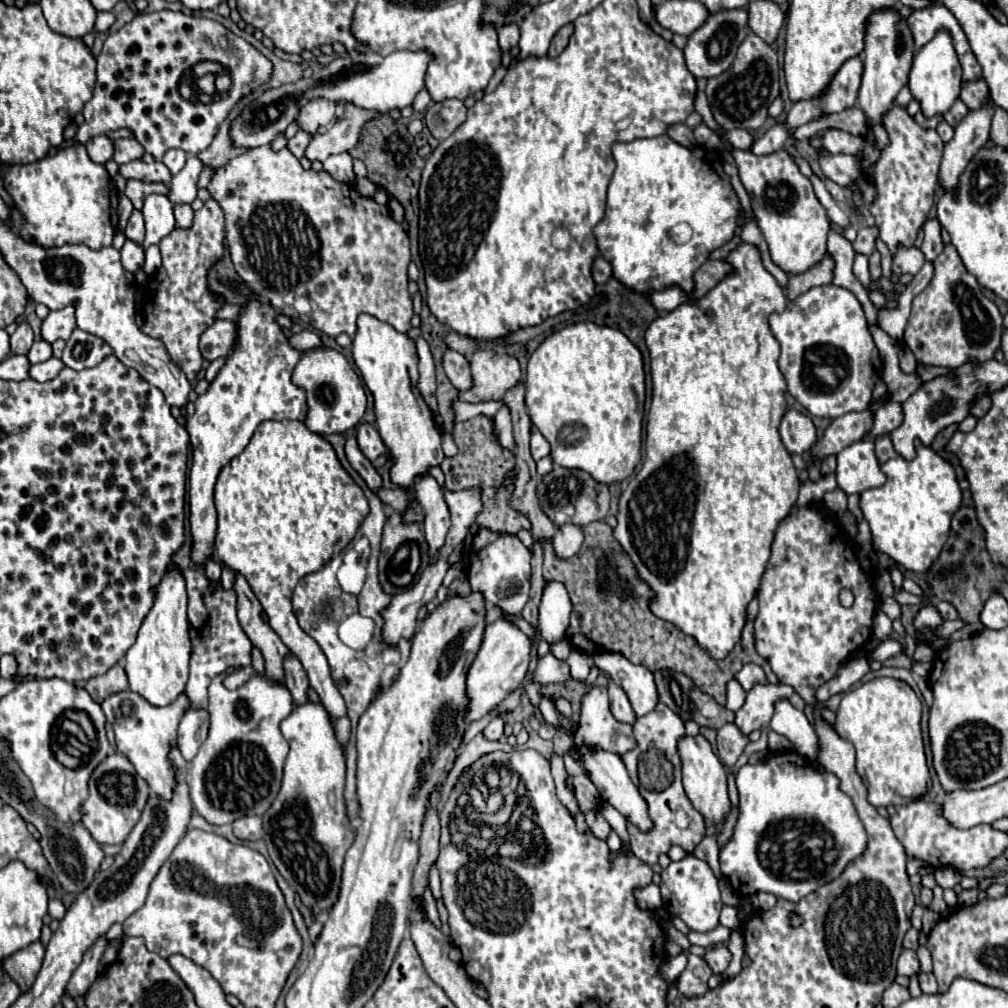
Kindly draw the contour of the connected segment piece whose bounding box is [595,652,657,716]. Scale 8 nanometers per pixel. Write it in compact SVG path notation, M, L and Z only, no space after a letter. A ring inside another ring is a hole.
M617 652L595 654L595 664L605 672L605 676L619 680L637 716L645 716L655 708L657 688L653 682L653 674L647 668L631 664Z

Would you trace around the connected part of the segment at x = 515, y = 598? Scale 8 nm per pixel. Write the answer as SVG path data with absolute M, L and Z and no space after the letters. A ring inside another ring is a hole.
M503 536L483 550L469 552L467 556L467 576L473 590L485 594L487 604L495 604L501 610L519 614L529 598L529 578L531 578L531 552L517 536Z

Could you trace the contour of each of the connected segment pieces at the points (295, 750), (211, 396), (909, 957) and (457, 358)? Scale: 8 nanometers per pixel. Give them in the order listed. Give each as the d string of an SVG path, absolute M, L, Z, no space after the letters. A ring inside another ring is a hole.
M321 702L297 706L281 722L289 742L281 790L271 808L263 814L265 842L269 856L287 884L301 896L305 906L327 910L335 904L341 884L343 856L353 840L353 828L345 816L345 754L335 738L333 722Z
M257 300L243 304L241 314L237 316L237 344L231 356L227 358L223 370L209 384L207 392L197 398L195 414L187 420L187 432L191 436L193 446L193 464L189 470L189 530L191 530L191 560L201 566L215 552L215 532L217 532L217 510L213 504L213 486L217 482L219 470L231 462L251 440L255 428L263 420L305 420L307 416L307 400L301 388L291 384L291 368L295 368L295 360L299 360L301 352L291 348L289 340L283 336L275 318L279 312L269 304L261 304Z
M903 950L901 952L899 962L897 962L897 974L903 974L903 976L919 974L919 960L917 960L915 950Z
M447 350L443 356L443 366L445 366L449 380L453 382L453 386L457 390L471 390L473 376L469 370L469 362L463 354L459 354L455 350Z

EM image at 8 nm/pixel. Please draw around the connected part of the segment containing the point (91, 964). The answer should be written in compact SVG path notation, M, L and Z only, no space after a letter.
M99 938L95 942L93 948L87 950L81 966L73 972L67 988L65 988L65 994L71 996L71 998L79 998L79 996L85 996L89 986L95 982L97 974L99 974L99 960L103 956L103 950L107 946L107 940L105 938Z

